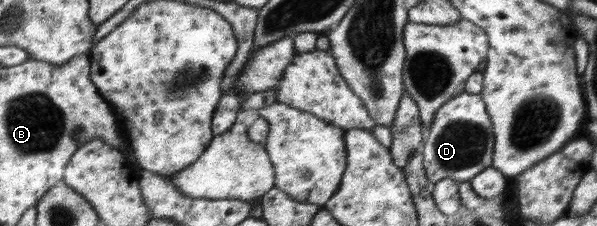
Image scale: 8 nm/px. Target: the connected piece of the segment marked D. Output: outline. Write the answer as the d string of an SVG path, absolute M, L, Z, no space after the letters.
M466 91L455 95L435 111L429 132L424 137L423 166L432 185L450 178L456 182L469 181L491 166L494 132L481 94Z

